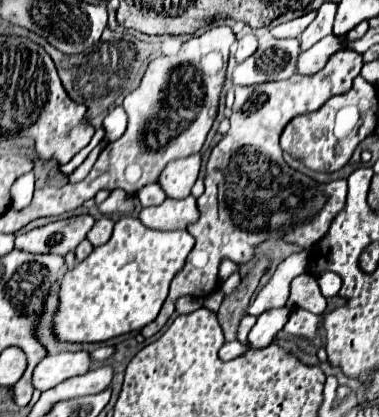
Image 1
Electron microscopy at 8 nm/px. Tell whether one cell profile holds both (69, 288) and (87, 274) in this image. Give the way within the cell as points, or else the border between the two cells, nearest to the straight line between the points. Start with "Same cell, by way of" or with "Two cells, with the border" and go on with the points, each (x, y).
Same cell, by way of (76, 282)

